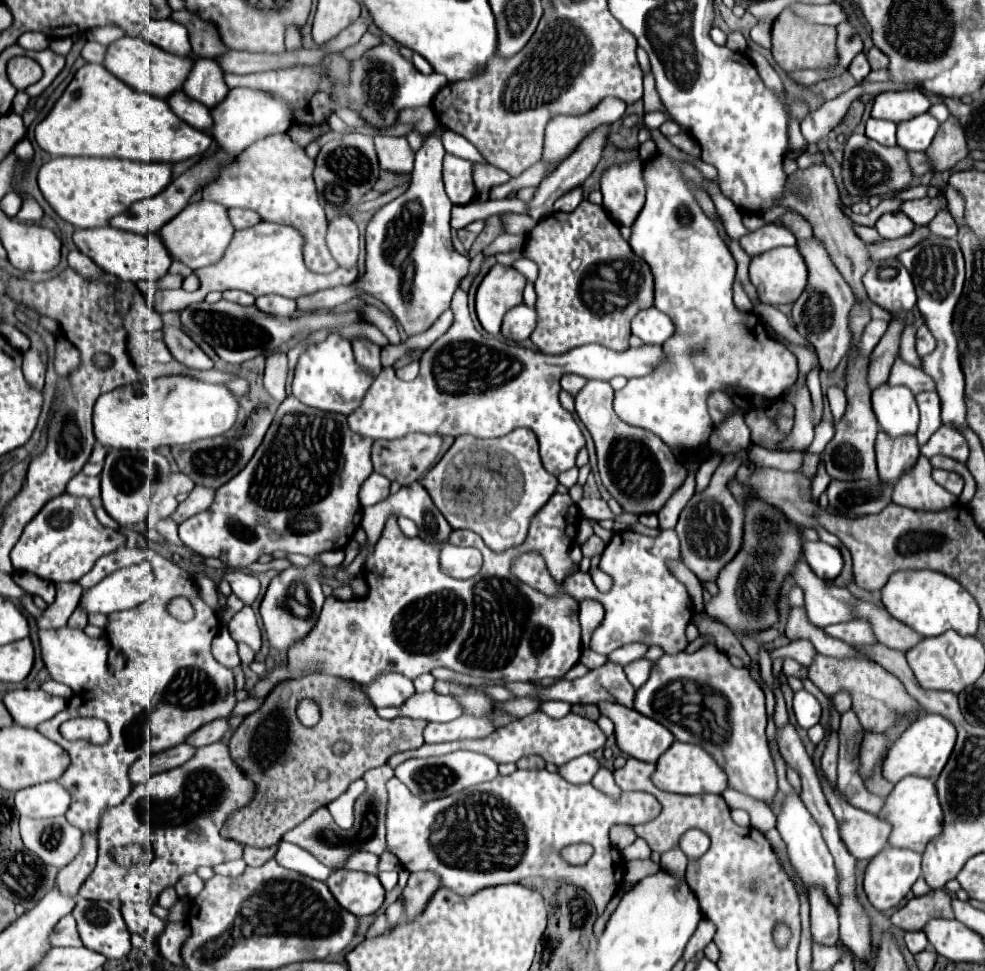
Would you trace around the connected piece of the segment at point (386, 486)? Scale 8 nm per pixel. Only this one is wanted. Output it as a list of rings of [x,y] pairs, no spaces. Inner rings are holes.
[[[372,473],[370,479],[366,479],[362,483],[360,503],[362,503],[362,507],[370,507],[370,505],[384,501],[388,495],[390,495],[390,481],[380,473]]]

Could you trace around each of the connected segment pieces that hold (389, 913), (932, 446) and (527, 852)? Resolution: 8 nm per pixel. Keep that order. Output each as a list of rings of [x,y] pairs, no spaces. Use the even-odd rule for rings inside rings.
[[[400,897],[396,902],[391,904],[385,912],[388,924],[390,926],[389,928],[391,928],[391,926],[396,925],[397,922],[399,922],[400,918],[402,918],[403,913],[404,913],[404,902]]]
[[[940,427],[926,445],[920,447],[922,455],[926,457],[932,457],[936,453],[946,453],[948,457],[960,461],[960,463],[966,463],[968,461],[968,445],[966,445],[966,439],[962,435],[958,435],[956,431],[952,431],[950,427]]]
[[[546,769],[516,771],[510,777],[496,777],[494,781],[480,783],[450,797],[422,801],[410,795],[408,787],[396,777],[388,781],[388,817],[386,817],[386,851],[394,853],[404,869],[412,871],[436,871],[442,877],[442,885],[458,895],[472,895],[484,887],[518,883],[524,877],[560,879],[582,887],[592,895],[598,915],[604,913],[608,901],[624,879],[624,857],[612,847],[608,831],[616,823],[637,825],[652,821],[660,813],[660,803],[650,793],[622,793],[620,799],[612,799],[588,785],[572,785],[558,773]],[[572,843],[590,843],[594,855],[586,865],[570,865],[560,857],[560,851]]]

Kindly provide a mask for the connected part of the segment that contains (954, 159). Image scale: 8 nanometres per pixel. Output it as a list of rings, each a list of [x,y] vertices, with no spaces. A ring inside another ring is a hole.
[[[950,115],[950,119],[946,119],[940,125],[940,131],[936,133],[936,139],[932,141],[926,153],[934,163],[936,171],[952,169],[958,161],[962,161],[968,155],[964,131],[960,131],[960,123],[956,123],[954,115]]]

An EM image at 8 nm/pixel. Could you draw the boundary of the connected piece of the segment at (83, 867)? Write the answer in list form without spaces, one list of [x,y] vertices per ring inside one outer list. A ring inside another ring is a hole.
[[[84,833],[80,855],[68,863],[68,867],[62,867],[56,877],[56,889],[64,891],[66,895],[76,895],[80,885],[88,879],[88,875],[96,867],[96,851],[98,851],[98,835]]]

